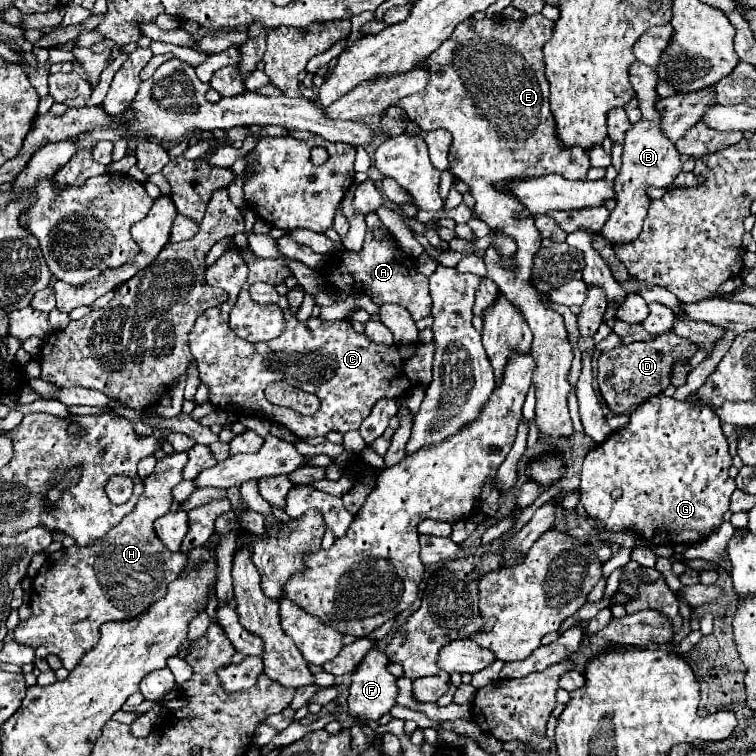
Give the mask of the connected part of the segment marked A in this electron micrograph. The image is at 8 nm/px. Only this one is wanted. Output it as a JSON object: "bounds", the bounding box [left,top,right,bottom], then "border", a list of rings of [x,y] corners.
{"bounds":[321,231,431,321],"border":[[[367,231],[363,249],[359,253],[343,251],[341,257],[333,255],[327,261],[327,267],[321,269],[321,275],[325,279],[327,291],[335,295],[335,303],[341,303],[353,295],[367,295],[375,305],[395,303],[405,307],[415,321],[431,315],[429,279],[415,269],[415,261],[405,255],[393,235],[387,235],[383,241],[379,241],[371,231]]]}

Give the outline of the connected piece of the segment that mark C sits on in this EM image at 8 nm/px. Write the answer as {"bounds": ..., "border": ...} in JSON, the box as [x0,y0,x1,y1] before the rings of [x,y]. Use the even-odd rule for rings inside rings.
{"bounds":[189,251,435,437],"border":[[[227,251],[207,269],[207,283],[225,287],[229,301],[207,309],[195,323],[189,335],[189,347],[197,361],[199,379],[209,385],[209,401],[221,409],[235,405],[243,411],[263,415],[291,429],[299,437],[325,437],[329,431],[347,433],[359,429],[361,421],[371,413],[379,399],[399,399],[413,387],[429,387],[435,343],[409,343],[409,345],[379,345],[357,333],[349,321],[321,321],[311,317],[309,323],[297,321],[291,315],[287,299],[281,301],[285,329],[283,333],[265,343],[247,343],[229,329],[229,311],[247,281],[247,265],[235,251]],[[271,381],[287,381],[297,389],[309,391],[319,397],[321,409],[315,415],[303,417],[291,409],[271,405],[263,391]]]}

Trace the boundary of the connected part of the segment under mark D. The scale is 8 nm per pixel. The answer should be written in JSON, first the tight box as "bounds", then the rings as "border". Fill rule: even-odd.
{"bounds":[597,333,697,415],"border":[[[675,333],[661,335],[653,341],[643,341],[643,343],[631,343],[631,345],[621,345],[611,351],[605,351],[599,355],[599,369],[597,369],[597,381],[599,381],[599,391],[601,397],[605,399],[607,407],[621,415],[629,411],[631,407],[641,405],[653,395],[659,395],[669,387],[669,371],[675,361],[675,357],[693,357],[697,353],[697,345],[693,341],[687,341],[683,337],[675,337]]]}

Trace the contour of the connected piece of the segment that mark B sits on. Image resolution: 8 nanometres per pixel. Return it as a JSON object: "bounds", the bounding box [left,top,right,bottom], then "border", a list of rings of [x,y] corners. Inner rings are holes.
{"bounds":[603,61,681,243],"border":[[[635,61],[629,69],[629,81],[635,89],[637,101],[639,101],[639,109],[643,113],[643,119],[637,125],[631,125],[625,141],[623,141],[623,167],[615,179],[615,209],[611,211],[607,223],[603,225],[603,237],[609,243],[627,243],[627,241],[635,241],[641,233],[643,227],[643,219],[647,215],[647,203],[649,203],[649,195],[647,195],[647,185],[671,185],[675,181],[675,177],[681,173],[681,157],[673,145],[673,141],[663,133],[661,129],[661,113],[655,109],[659,97],[657,97],[657,73],[653,67],[643,65],[639,61]]]}

